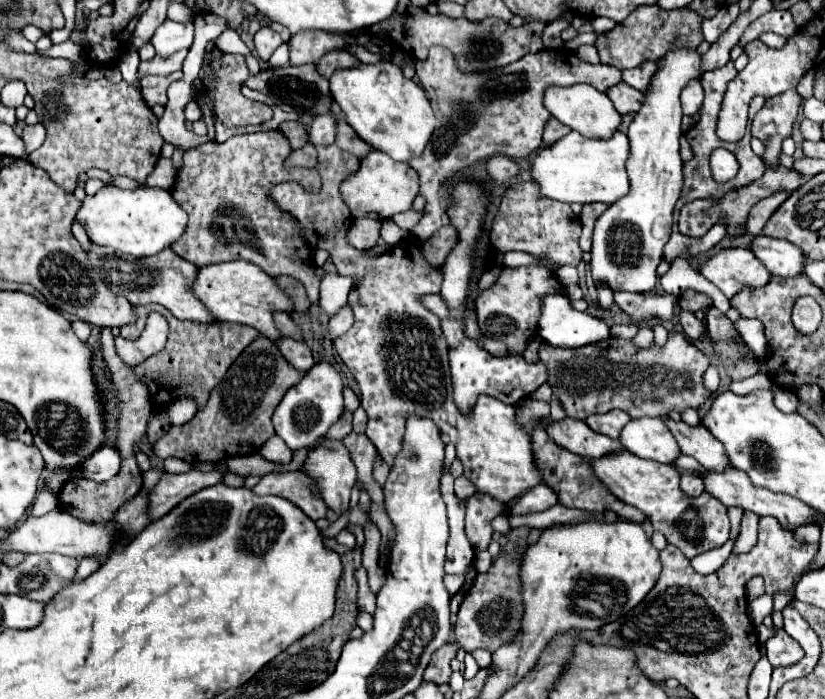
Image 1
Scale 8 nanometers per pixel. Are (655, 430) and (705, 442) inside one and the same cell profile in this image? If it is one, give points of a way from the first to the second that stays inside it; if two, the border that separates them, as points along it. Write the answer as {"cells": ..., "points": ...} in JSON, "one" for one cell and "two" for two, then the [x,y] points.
{"cells":"two","points":[[661,417],[674,435],[674,438],[678,441],[681,454]]}

